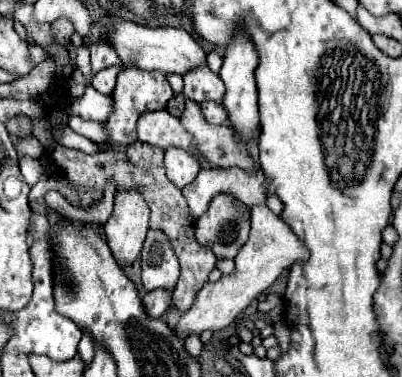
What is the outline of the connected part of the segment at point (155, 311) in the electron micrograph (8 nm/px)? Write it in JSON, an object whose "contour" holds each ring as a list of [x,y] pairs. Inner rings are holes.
{"contour":[[[165,288],[147,292],[143,296],[143,306],[145,306],[147,314],[151,314],[155,318],[161,318],[163,312],[171,306],[171,296],[173,296],[173,290],[165,290]]]}

